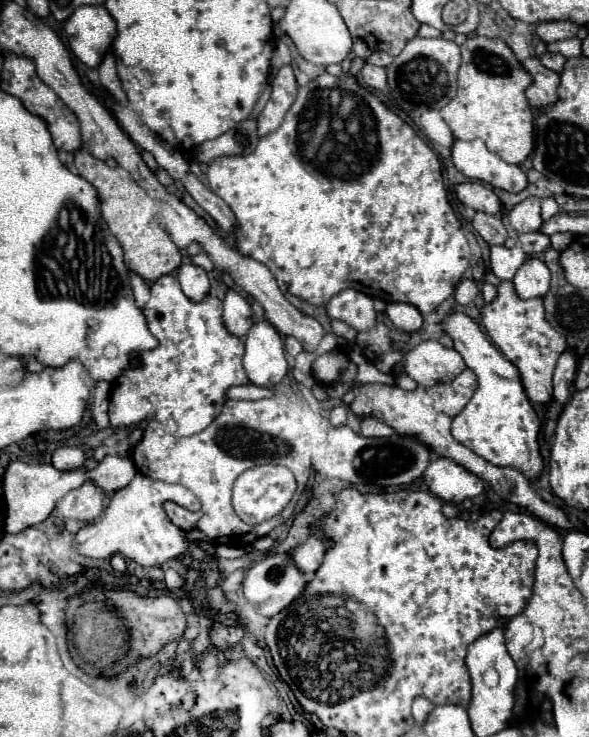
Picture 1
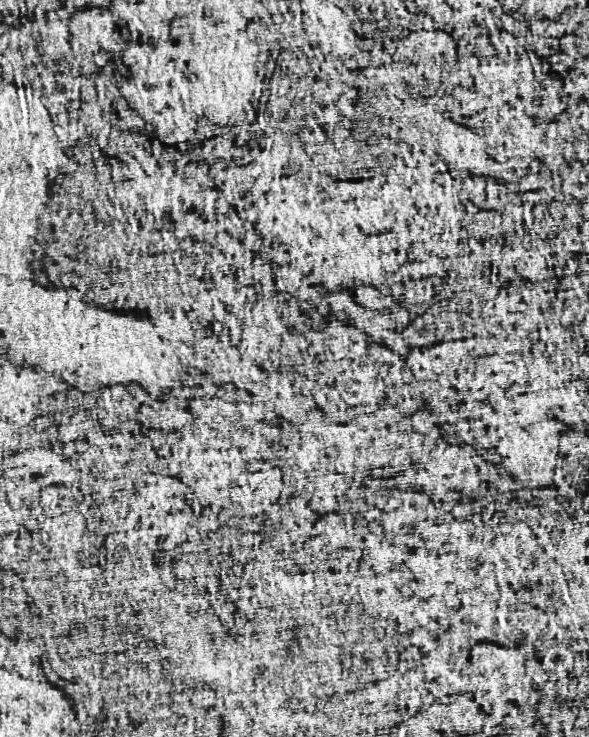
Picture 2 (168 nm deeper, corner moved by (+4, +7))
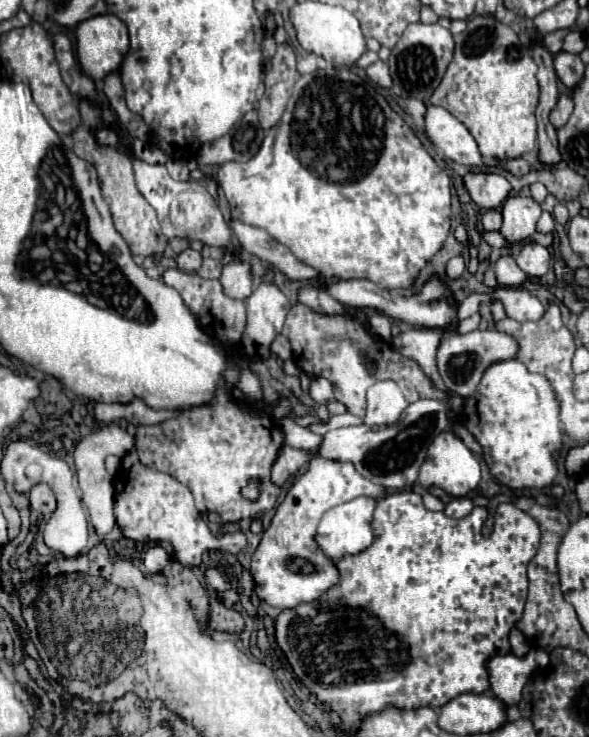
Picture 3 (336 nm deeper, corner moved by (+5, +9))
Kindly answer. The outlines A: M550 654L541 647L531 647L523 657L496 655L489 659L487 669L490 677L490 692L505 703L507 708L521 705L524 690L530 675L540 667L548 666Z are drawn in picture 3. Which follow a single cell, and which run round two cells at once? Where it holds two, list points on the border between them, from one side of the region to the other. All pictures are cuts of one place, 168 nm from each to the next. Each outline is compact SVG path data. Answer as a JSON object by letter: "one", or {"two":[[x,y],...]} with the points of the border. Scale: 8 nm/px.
{"A":"one"}

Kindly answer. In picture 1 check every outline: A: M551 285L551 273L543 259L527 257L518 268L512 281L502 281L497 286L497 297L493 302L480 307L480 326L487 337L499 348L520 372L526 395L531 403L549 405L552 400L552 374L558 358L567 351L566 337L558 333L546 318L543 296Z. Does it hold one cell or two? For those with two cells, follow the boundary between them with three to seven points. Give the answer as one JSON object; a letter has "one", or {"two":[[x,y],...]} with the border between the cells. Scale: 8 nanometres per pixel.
{"A":{"two":[[511,281],[515,291],[521,297],[542,297]]}}

